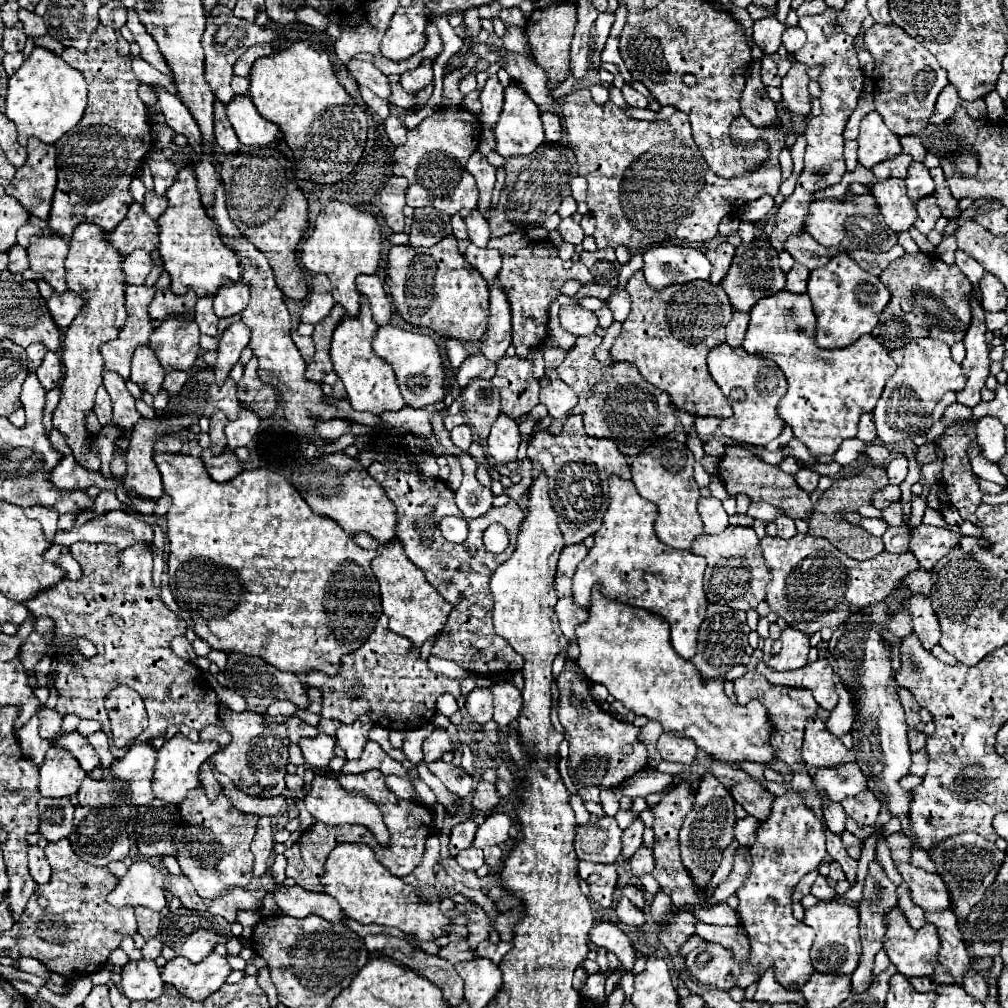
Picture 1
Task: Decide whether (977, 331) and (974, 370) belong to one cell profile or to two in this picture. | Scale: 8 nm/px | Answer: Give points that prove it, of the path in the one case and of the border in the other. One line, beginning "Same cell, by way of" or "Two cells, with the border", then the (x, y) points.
Same cell, by way of (976, 371)

